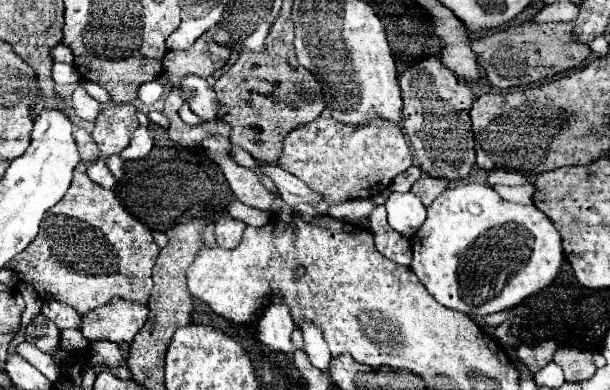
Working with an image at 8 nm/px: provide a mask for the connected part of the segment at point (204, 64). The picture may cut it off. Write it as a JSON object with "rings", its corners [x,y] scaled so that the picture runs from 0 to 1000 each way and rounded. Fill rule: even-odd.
{"rings":[[[334,85],[328,100],[318,105],[311,126],[275,131],[275,141],[269,146],[269,182],[275,187],[287,223],[284,233],[297,238],[298,203],[305,192],[325,192],[341,203],[370,167],[374,146],[377,131],[367,131],[367,121],[354,121],[341,100],[341,85]]]}

